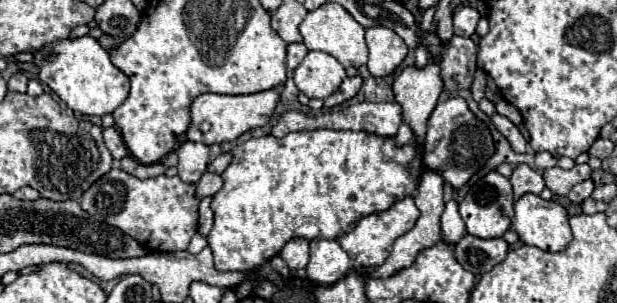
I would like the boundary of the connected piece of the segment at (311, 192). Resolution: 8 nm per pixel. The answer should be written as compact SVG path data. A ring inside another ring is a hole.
M448 98L438 104L428 118L428 130L422 150L416 142L398 146L394 138L384 138L368 132L352 130L302 130L288 132L282 138L260 136L250 138L230 150L232 160L222 172L224 186L212 196L214 226L208 234L208 246L214 252L214 266L218 272L246 272L254 274L264 262L278 256L284 244L294 236L302 224L316 224L320 238L336 240L354 230L354 226L368 214L384 212L394 202L410 196L418 188L424 170L438 172L454 190L462 188L494 154L494 138L490 128L478 120L464 98Z

